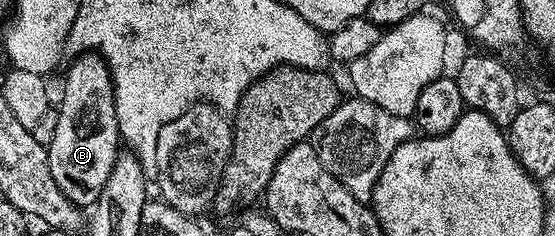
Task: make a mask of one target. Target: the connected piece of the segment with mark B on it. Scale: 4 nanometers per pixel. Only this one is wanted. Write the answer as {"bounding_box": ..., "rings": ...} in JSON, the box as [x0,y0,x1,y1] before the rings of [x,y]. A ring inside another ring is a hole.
{"bounding_box":[47,54,122,206],"rings":[[[81,54],[71,63],[64,76],[64,97],[58,106],[57,133],[47,146],[48,161],[50,174],[54,174],[54,182],[58,182],[58,190],[62,190],[70,202],[92,206],[102,194],[117,156],[121,155],[122,129],[116,117],[108,63],[98,54]]]}

